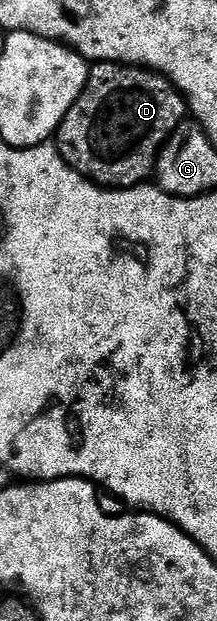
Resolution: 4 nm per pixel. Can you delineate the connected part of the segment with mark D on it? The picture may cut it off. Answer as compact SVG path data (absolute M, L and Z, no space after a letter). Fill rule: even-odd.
M95 62L90 66L84 92L58 126L56 145L62 159L77 174L84 175L97 186L128 190L131 186L143 185L149 179L146 177L155 173L160 152L178 125L187 121L187 118L186 99L168 78L140 66L127 66L121 62Z

